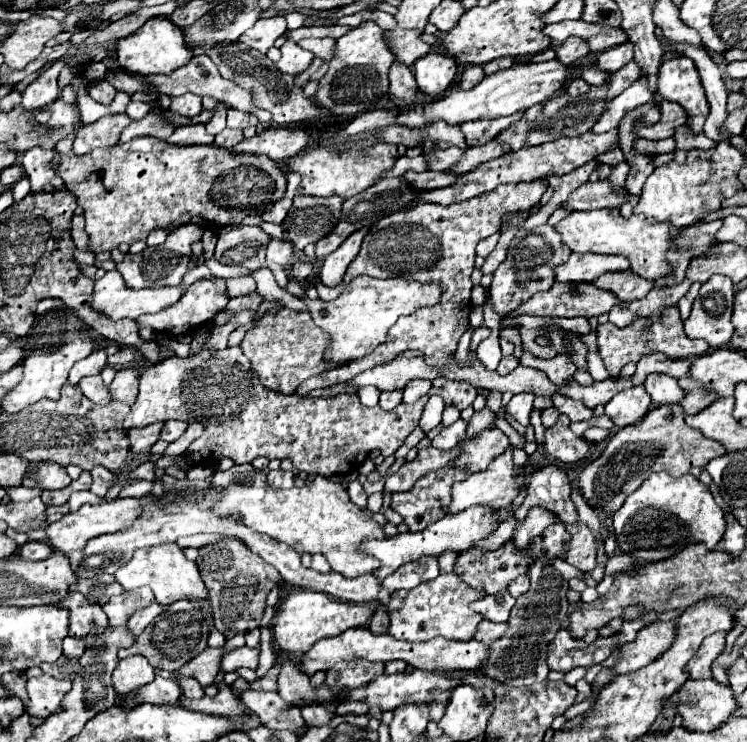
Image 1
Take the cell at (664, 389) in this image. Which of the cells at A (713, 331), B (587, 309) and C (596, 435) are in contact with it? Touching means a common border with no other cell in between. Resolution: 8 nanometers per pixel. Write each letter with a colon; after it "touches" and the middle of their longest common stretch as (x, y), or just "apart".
A: apart
B: apart
C: apart

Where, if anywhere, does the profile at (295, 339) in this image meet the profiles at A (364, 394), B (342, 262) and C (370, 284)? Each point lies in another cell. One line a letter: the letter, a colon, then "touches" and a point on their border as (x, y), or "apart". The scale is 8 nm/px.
A: apart
B: apart
C: touches (326, 334)

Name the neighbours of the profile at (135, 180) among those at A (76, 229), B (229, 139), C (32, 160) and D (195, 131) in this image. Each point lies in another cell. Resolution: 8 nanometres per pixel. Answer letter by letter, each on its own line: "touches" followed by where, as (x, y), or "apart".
A: touches (85, 231)
B: touches (221, 146)
C: touches (54, 164)
D: touches (189, 144)

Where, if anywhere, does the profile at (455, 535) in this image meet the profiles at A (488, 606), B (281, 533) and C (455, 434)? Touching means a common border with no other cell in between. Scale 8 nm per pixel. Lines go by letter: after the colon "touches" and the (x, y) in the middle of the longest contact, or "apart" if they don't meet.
A: apart
B: touches (369, 554)
C: apart

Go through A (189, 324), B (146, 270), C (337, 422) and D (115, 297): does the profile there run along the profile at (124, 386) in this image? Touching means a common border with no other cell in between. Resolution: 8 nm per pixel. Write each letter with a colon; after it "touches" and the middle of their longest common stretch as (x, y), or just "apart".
A: apart
B: apart
C: touches (137, 389)
D: apart

